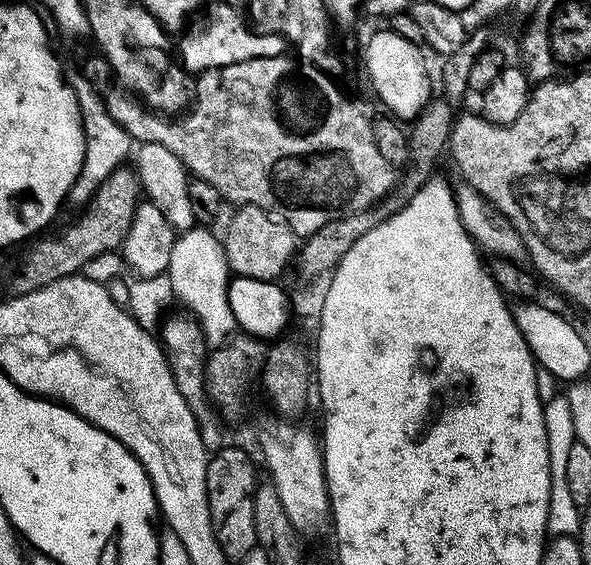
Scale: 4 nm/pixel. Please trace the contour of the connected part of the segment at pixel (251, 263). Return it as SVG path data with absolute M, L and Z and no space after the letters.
M242 204L232 209L233 217L229 220L229 225L223 232L223 243L225 246L225 257L229 263L229 270L233 276L242 276L243 278L255 278L256 280L276 281L277 275L289 264L289 259L294 259L295 249L298 247L298 237L293 235L291 226L287 226L284 220L273 215L272 212L263 210L254 204Z

